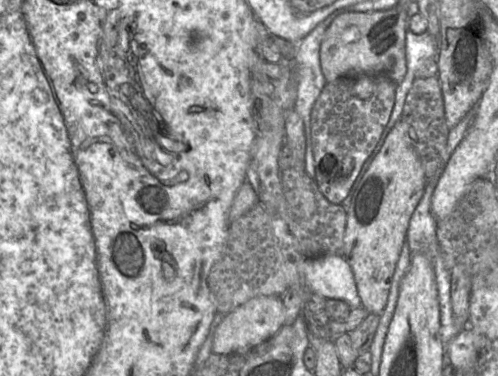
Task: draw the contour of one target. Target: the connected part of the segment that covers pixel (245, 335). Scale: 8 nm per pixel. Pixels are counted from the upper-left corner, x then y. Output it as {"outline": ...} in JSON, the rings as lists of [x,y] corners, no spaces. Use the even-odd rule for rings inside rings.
{"outline":[[[256,296],[227,314],[217,314],[213,320],[216,328],[213,353],[239,354],[254,348],[274,336],[285,324],[285,308],[279,296]],[[222,317],[222,319],[221,319]]]}

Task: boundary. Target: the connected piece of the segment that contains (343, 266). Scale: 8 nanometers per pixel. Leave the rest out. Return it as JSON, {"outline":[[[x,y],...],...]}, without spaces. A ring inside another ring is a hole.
{"outline":[[[326,254],[307,258],[302,275],[310,293],[344,300],[351,309],[362,307],[353,271],[343,256]]]}

